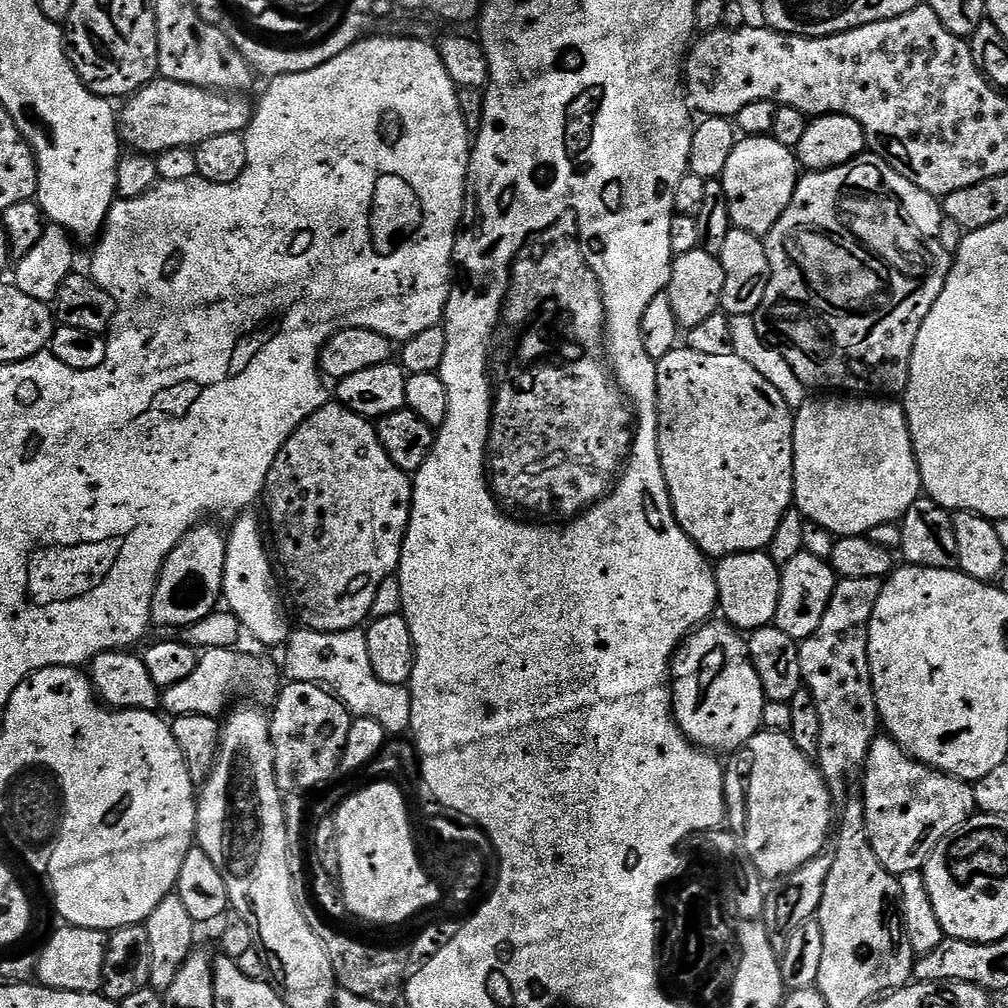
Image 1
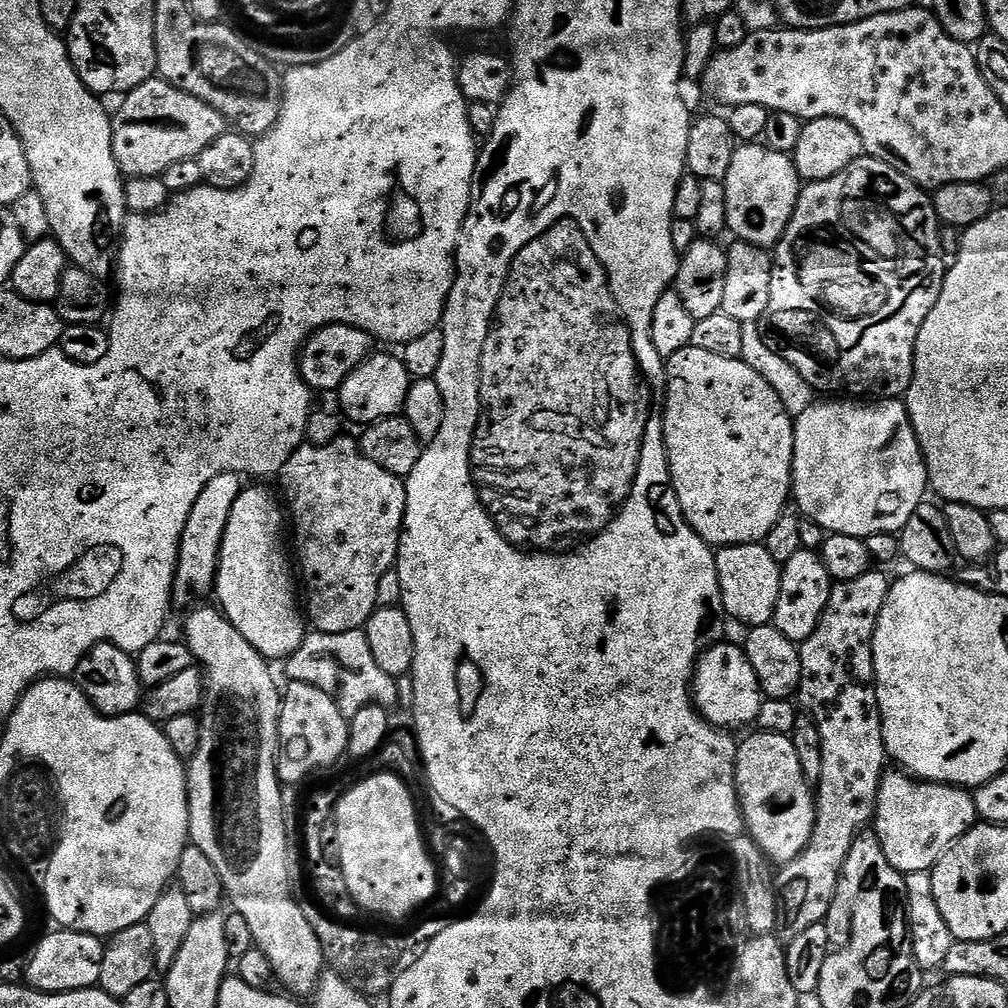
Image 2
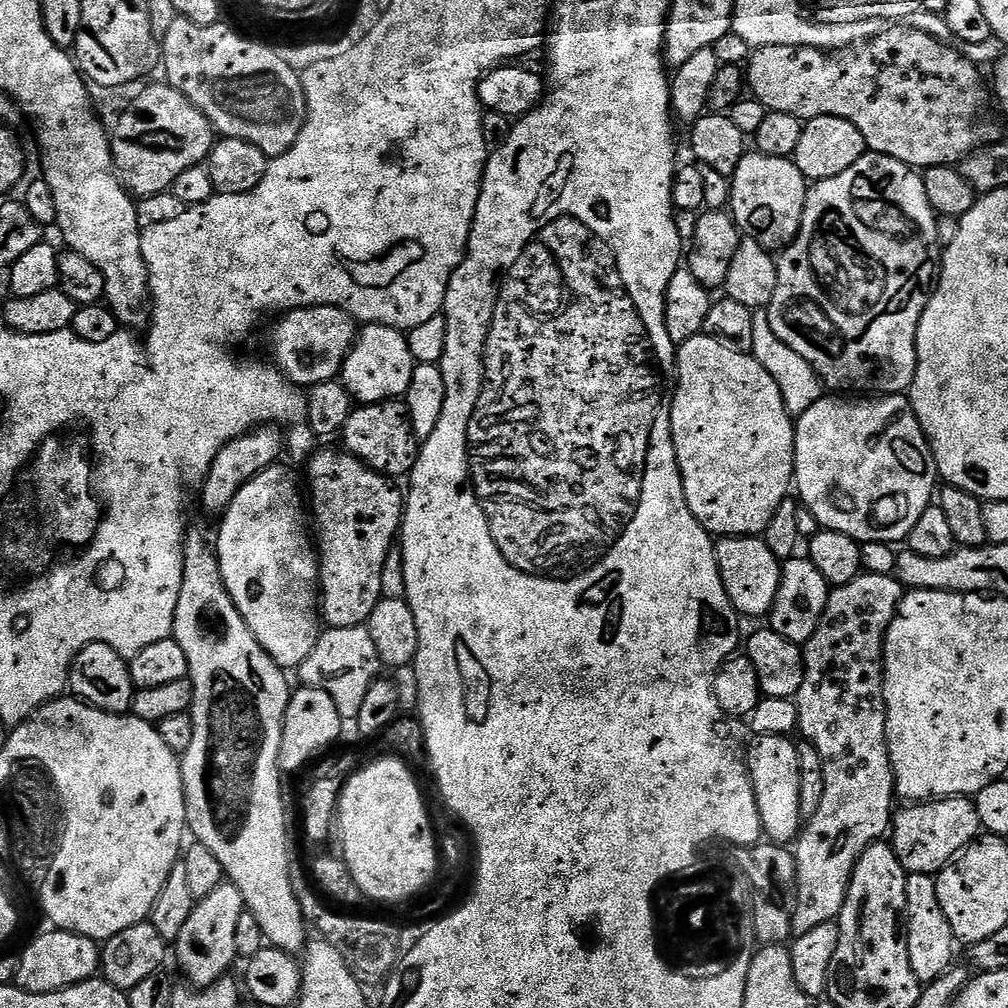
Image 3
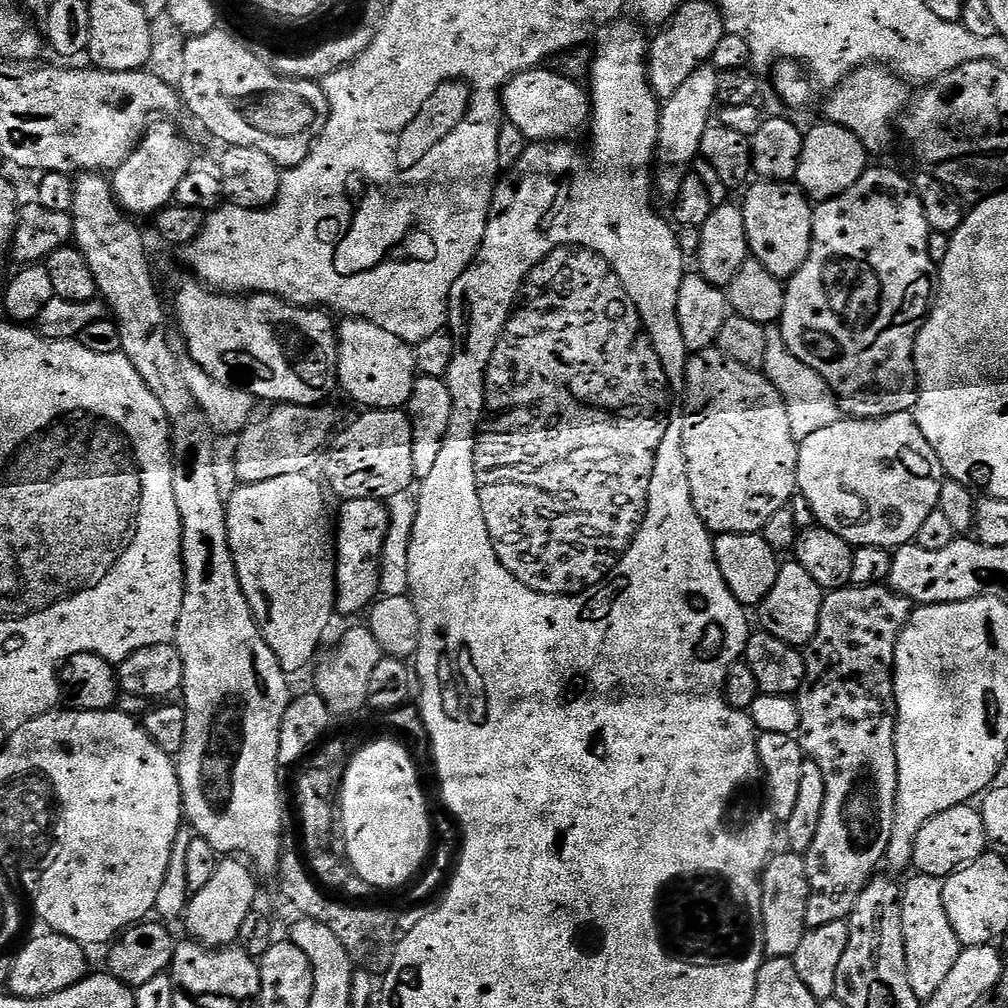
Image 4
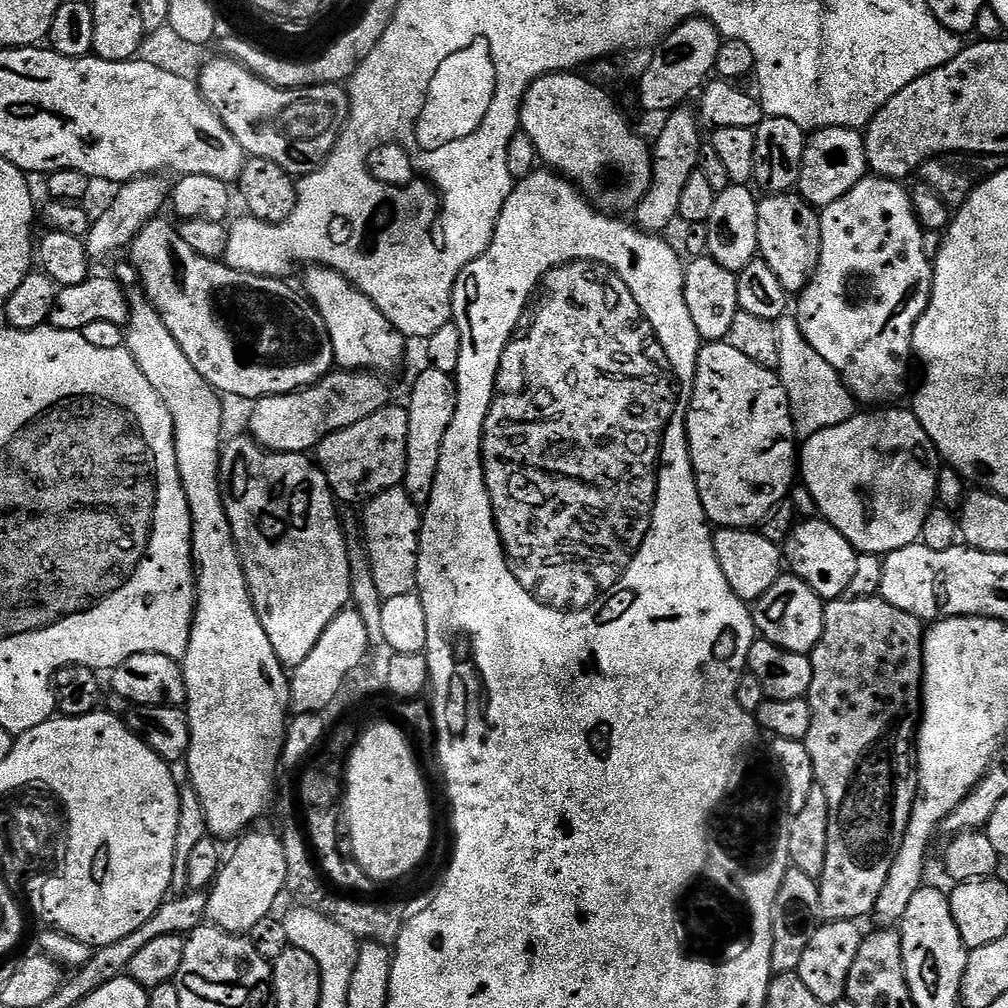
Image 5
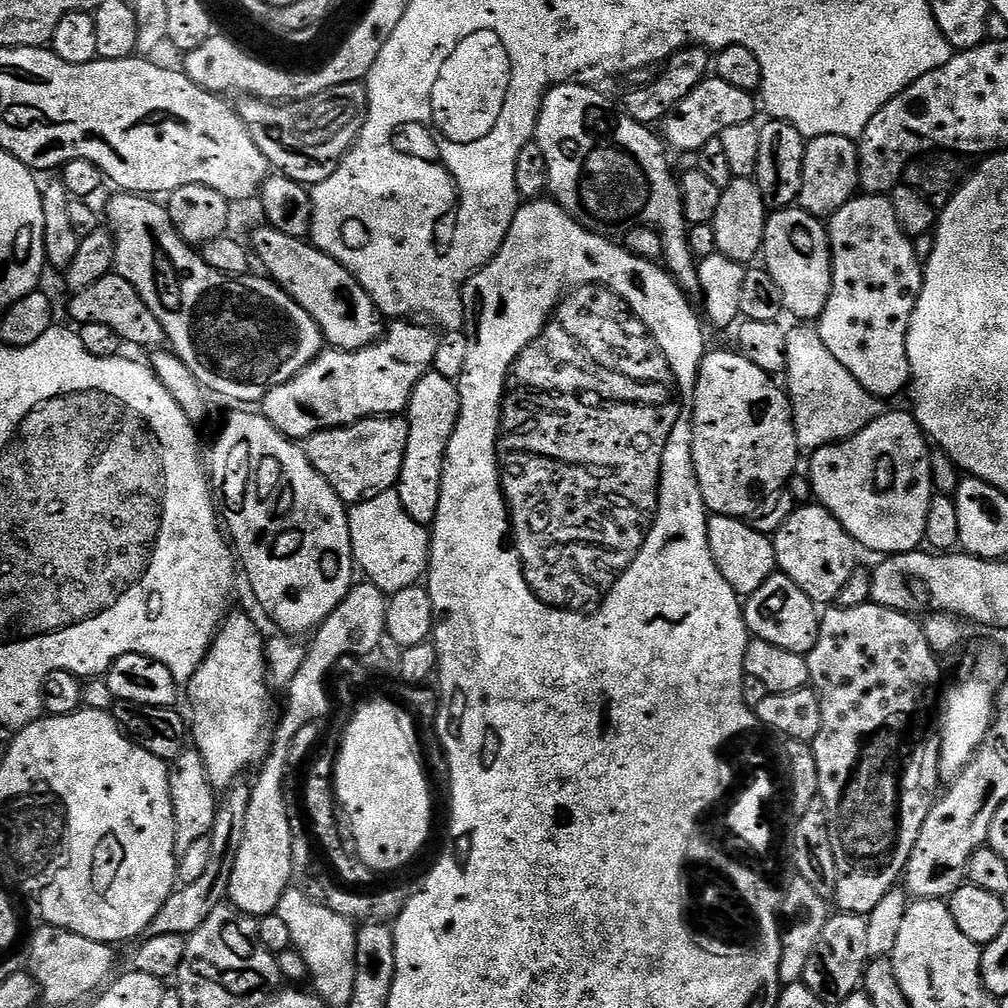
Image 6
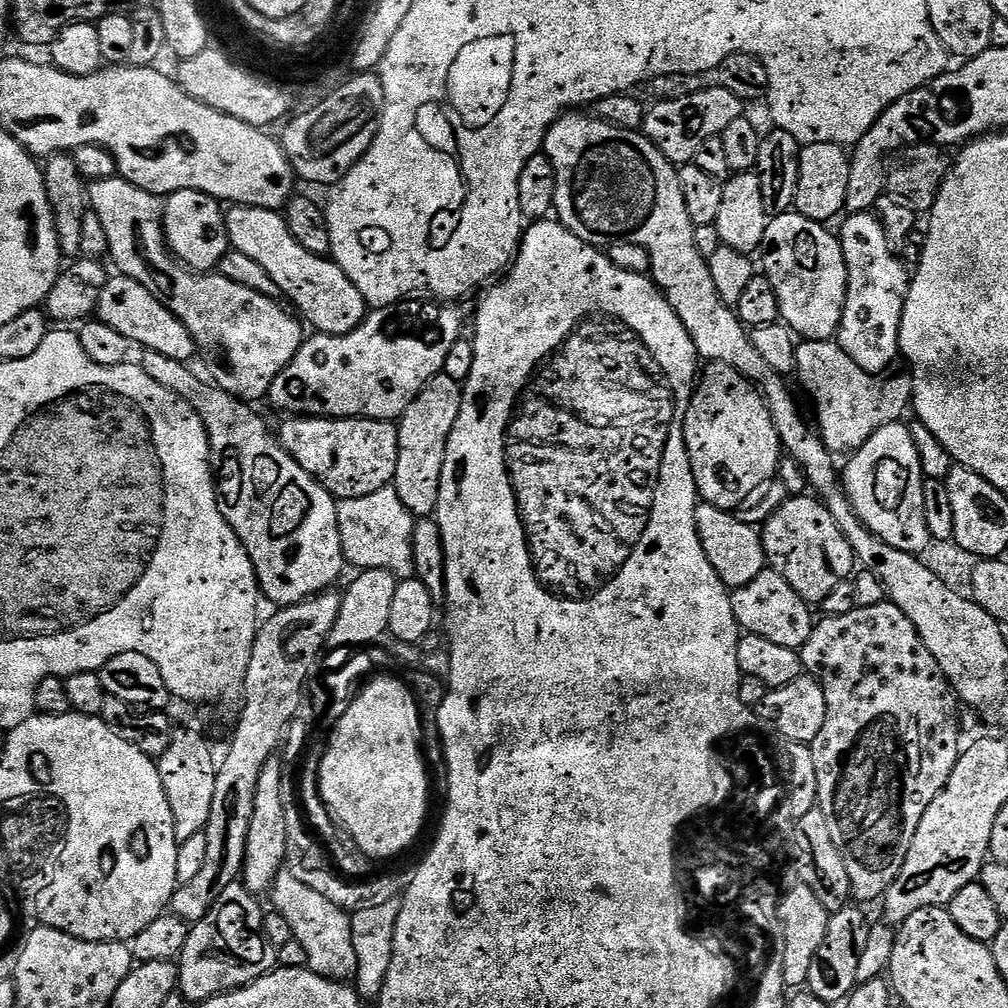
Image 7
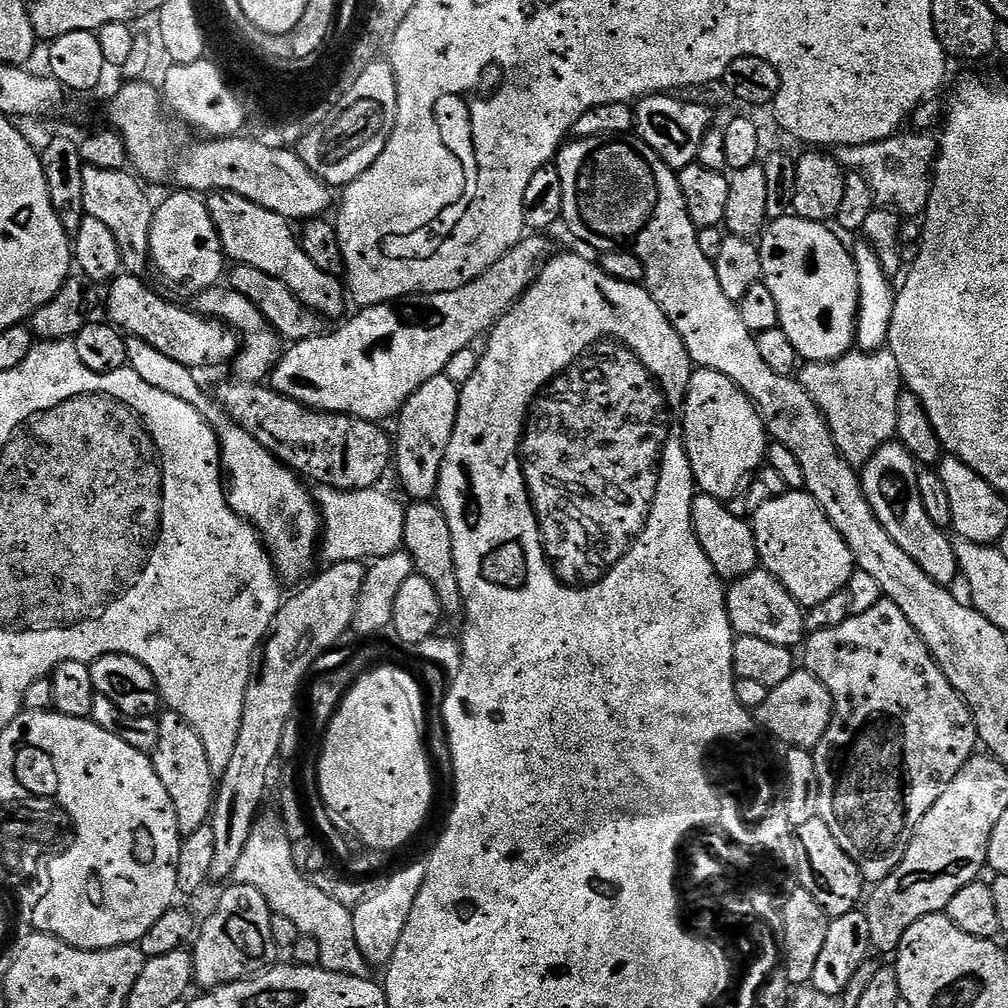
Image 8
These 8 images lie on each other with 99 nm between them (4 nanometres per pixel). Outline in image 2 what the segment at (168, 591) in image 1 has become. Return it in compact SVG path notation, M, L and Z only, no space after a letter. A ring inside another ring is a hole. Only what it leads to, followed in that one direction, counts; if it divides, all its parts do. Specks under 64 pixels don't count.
M220 472L207 483L206 489L198 496L190 518L180 539L179 562L175 578L172 580L172 608L189 611L196 603L203 603L215 591L217 566L220 563L222 538L225 536L226 523L234 502L244 489L241 475L236 472Z

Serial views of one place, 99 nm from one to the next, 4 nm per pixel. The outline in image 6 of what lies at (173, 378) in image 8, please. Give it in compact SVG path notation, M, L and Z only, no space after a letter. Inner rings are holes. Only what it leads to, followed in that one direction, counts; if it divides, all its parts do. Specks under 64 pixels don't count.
M236 410L232 417L224 424L224 429L220 432L220 437L216 440L216 445L210 452L210 487L214 497L215 507L222 517L223 527L234 545L235 555L238 557L239 567L248 575L248 584L252 587L252 592L256 595L256 600L260 603L260 608L277 624L277 629L284 632L299 632L298 630L315 630L320 627L322 621L328 617L335 608L340 605L342 598L351 590L354 583L354 561L352 558L352 547L350 546L350 526L348 525L348 508L343 500L338 498L338 494L314 470L312 463L308 461L307 451L297 441L289 440L273 426L267 418L256 410Z

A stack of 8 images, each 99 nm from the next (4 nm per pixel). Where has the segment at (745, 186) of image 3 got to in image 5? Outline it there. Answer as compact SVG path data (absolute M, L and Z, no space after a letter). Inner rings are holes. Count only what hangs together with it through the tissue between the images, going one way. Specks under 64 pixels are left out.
M768 194L758 203L758 256L778 274L785 292L799 294L808 285L820 257L817 209L796 194Z

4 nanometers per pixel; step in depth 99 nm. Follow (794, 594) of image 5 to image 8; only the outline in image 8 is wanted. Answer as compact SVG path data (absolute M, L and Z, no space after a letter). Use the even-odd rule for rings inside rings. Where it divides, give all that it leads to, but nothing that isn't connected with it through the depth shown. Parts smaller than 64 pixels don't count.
M757 570L740 580L731 581L726 599L728 617L736 636L763 638L765 642L774 642L774 646L786 646L793 650L803 645L806 639L805 609L788 593L786 586L782 586L782 582L769 572Z

